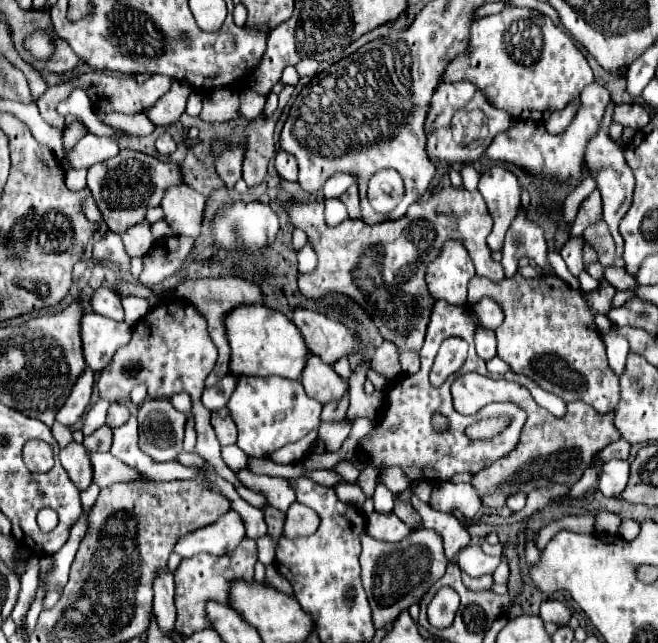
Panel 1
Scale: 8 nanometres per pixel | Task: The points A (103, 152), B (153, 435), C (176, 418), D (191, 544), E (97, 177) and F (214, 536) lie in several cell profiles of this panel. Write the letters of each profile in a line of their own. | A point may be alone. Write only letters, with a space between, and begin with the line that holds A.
A
B C
D F
E

